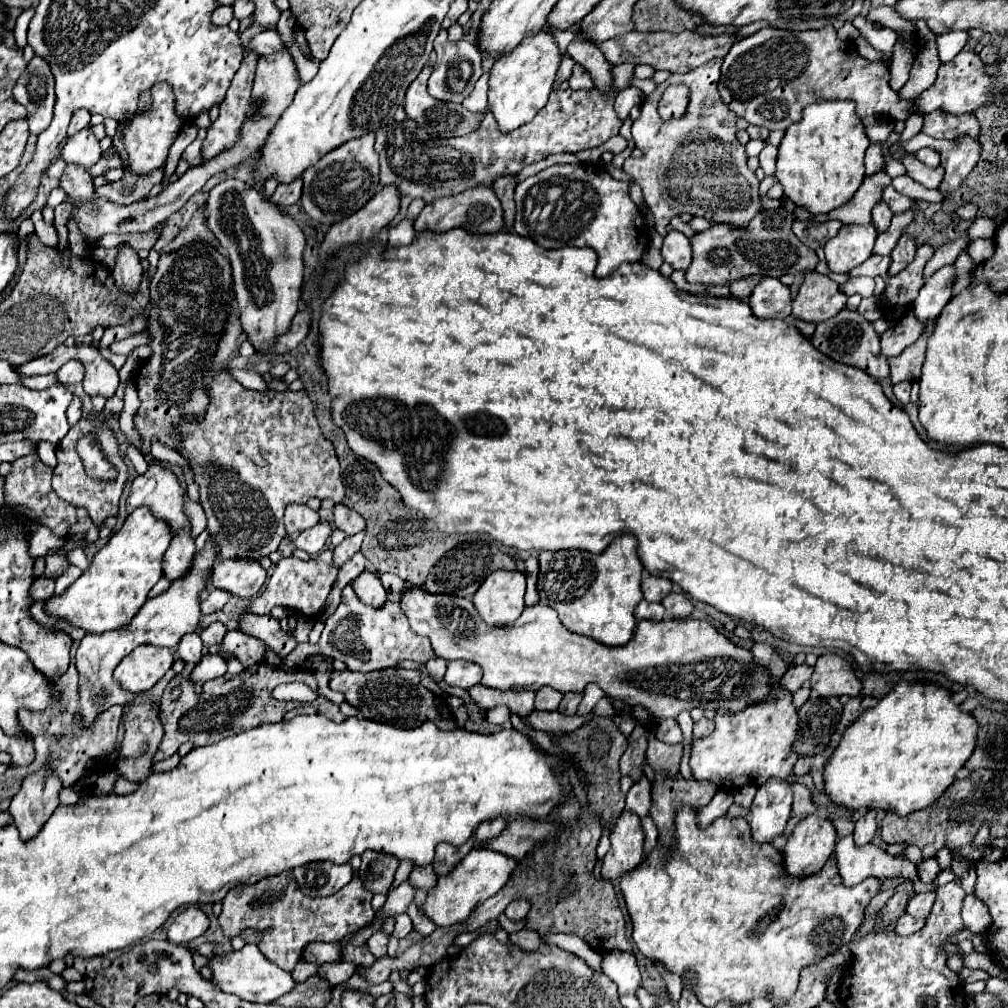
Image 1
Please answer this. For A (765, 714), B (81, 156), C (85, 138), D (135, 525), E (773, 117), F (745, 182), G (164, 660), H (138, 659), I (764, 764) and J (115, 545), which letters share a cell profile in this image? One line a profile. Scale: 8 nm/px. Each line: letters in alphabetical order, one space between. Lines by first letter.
A I
B C
D J
E
F
G H

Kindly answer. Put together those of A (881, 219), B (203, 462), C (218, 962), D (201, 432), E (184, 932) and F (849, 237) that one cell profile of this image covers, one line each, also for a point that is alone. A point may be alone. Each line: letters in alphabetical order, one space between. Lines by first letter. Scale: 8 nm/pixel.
A
B D
C
E
F

